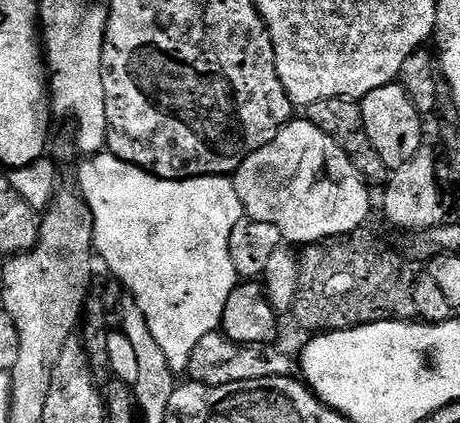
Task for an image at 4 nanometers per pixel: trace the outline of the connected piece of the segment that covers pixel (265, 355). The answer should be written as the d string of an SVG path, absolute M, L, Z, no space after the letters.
M219 330L206 333L194 351L190 353L187 378L194 383L205 383L211 387L234 385L238 381L258 381L262 377L295 376L298 363L284 351L279 351L276 343L235 343L227 339Z

